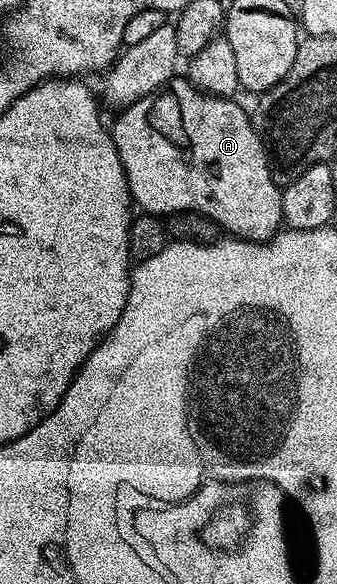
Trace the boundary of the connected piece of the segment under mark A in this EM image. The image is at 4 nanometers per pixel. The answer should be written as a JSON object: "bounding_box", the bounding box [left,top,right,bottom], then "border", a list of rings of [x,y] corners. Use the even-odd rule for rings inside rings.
{"bounding_box":[116,78,284,243],"border":[[[176,78],[174,82],[170,84],[169,89],[163,89],[158,92],[158,102],[155,103],[155,111],[153,111],[151,118],[143,123],[143,127],[137,129],[137,133],[135,133],[137,139],[135,139],[135,141],[116,141],[116,143],[139,143],[139,145],[117,145],[117,153],[121,157],[121,165],[125,169],[127,188],[131,191],[134,206],[138,208],[140,212],[156,217],[166,217],[181,211],[195,211],[198,215],[207,215],[211,219],[214,219],[216,224],[218,224],[228,236],[237,239],[246,239],[249,243],[265,243],[268,239],[273,239],[279,234],[281,228],[284,226],[283,192],[275,184],[273,177],[269,173],[267,151],[264,149],[263,143],[259,139],[258,133],[255,131],[252,116],[248,114],[248,112],[246,115],[246,113],[234,103],[235,101],[236,100],[231,97],[206,94],[200,91],[198,87],[192,87],[186,78]]]}

